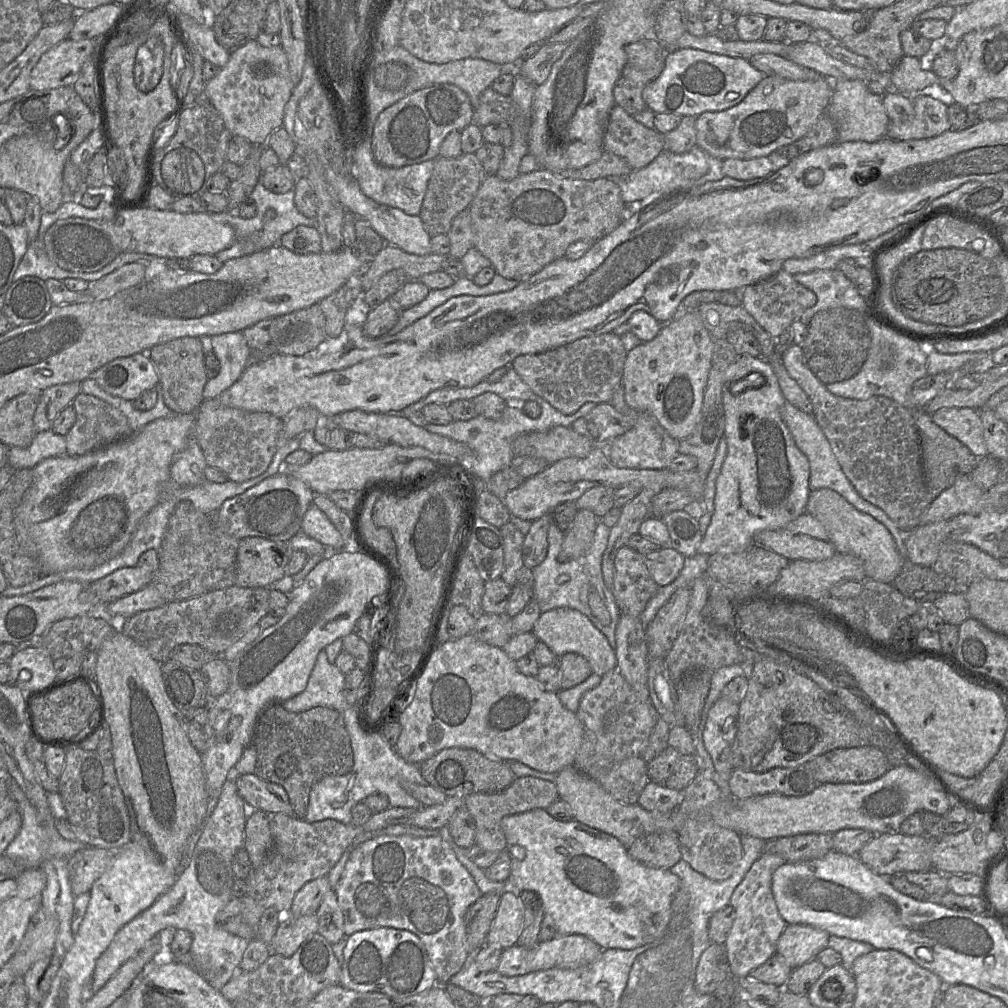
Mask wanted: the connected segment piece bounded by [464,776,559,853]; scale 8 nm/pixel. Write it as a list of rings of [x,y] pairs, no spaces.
[[[531,776],[517,777],[511,785],[494,793],[476,793],[464,796],[464,807],[475,821],[475,844],[493,852],[506,852],[506,838],[501,828],[501,820],[508,815],[546,809],[559,798],[554,782]]]

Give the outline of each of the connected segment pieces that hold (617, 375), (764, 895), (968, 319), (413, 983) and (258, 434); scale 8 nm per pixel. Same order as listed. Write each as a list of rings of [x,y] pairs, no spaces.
[[[610,332],[582,337],[543,353],[520,355],[511,364],[535,394],[543,397],[562,413],[572,414],[586,402],[596,404],[610,402],[615,389],[621,384],[627,353],[620,337]]]
[[[763,852],[732,893],[729,906],[733,908],[735,918],[723,945],[727,953],[729,971],[733,977],[746,978],[752,970],[776,953],[777,942],[787,923],[781,917],[772,894],[772,876],[774,871],[784,863],[786,861],[782,857]]]
[[[959,248],[921,250],[904,260],[892,280],[892,299],[907,317],[918,322],[945,326],[962,326],[987,317],[1001,303],[1002,279],[991,260],[977,253]]]
[[[380,927],[357,931],[348,937],[343,950],[339,984],[360,993],[376,992],[405,998],[438,985],[425,945],[408,930]]]
[[[217,398],[204,400],[195,413],[195,438],[208,466],[223,471],[233,482],[250,480],[267,470],[279,446],[282,419],[266,412],[229,407]]]

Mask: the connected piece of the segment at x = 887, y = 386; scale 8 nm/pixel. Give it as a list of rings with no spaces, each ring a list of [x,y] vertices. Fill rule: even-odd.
[[[866,317],[871,337],[871,345],[868,358],[861,370],[853,377],[834,383],[826,384],[826,388],[834,395],[843,398],[866,400],[873,396],[884,396],[901,405],[912,408],[911,389],[913,384],[927,376],[928,349],[906,337],[879,325],[872,319]],[[883,345],[890,345],[895,351],[896,361],[891,368],[882,367],[880,361],[880,348]]]

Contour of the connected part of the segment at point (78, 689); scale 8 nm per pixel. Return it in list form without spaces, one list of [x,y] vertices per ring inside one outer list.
[[[77,680],[30,703],[30,714],[35,730],[45,738],[70,739],[87,732],[98,718],[98,702],[88,684]]]

